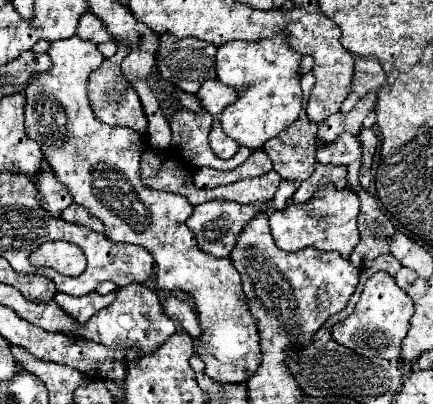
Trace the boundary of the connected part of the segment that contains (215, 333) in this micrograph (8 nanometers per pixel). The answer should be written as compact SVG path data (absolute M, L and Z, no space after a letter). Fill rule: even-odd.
M71 36L67 40L51 42L51 60L53 66L49 72L35 76L29 88L25 90L27 106L25 106L25 132L31 140L41 146L43 156L51 164L55 176L69 188L73 200L83 204L93 216L97 216L105 226L105 236L113 242L143 246L155 258L155 266L159 270L157 286L161 290L187 292L193 296L197 306L197 314L201 320L201 336L197 340L197 354L205 362L205 374L219 384L245 384L261 364L261 348L259 348L259 332L257 320L249 312L247 298L241 290L241 278L229 258L215 258L199 250L195 234L185 226L185 220L191 216L193 206L185 196L149 190L143 186L139 178L139 160L143 154L145 138L139 132L123 128L123 126L105 126L95 120L89 100L87 100L87 78L93 70L101 66L105 60L93 42L81 40L79 36Z

